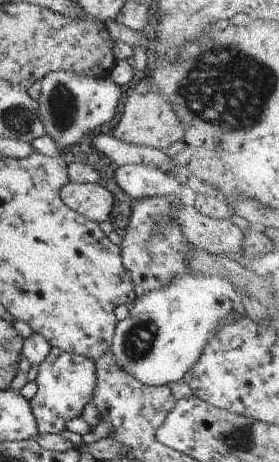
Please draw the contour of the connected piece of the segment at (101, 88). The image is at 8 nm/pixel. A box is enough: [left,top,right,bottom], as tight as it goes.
[37,70,120,150]

